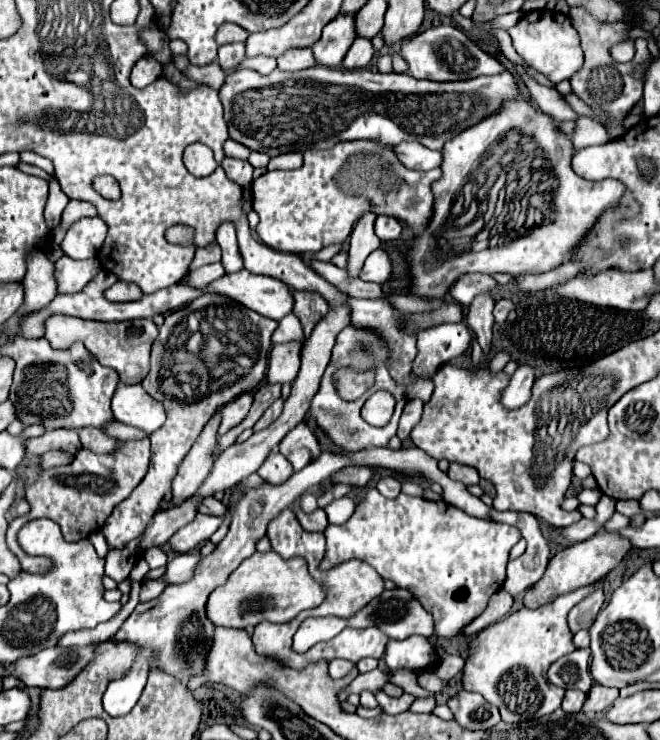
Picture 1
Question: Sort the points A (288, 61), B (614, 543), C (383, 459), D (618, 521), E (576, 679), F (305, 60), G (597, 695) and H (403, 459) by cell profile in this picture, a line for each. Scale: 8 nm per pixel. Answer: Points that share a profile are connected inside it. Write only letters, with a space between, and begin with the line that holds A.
A F
B
C H
D
E
G

